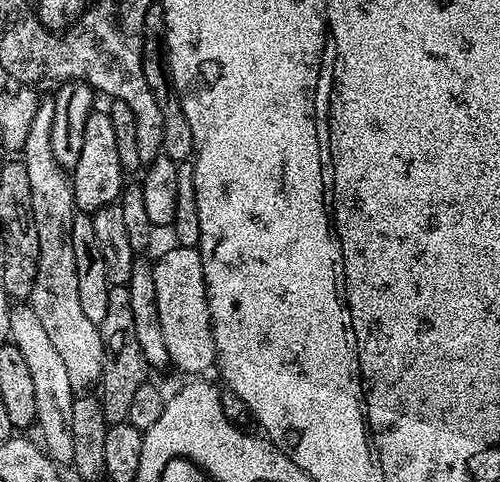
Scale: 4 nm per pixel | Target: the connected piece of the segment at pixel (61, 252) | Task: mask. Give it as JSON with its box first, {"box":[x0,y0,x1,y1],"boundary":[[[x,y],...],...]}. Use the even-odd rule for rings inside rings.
{"box":[21,99,105,390],"boundary":[[[40,99],[37,114],[33,114],[33,126],[29,126],[29,138],[21,150],[21,163],[29,174],[29,191],[33,193],[31,223],[37,230],[39,257],[37,278],[29,297],[31,308],[37,314],[41,327],[49,333],[53,347],[65,362],[71,387],[87,390],[90,384],[98,385],[103,374],[105,353],[99,325],[89,322],[85,310],[81,310],[81,297],[77,290],[77,258],[73,255],[73,218],[77,215],[75,190],[70,175],[53,158],[53,110],[55,101]]]}

